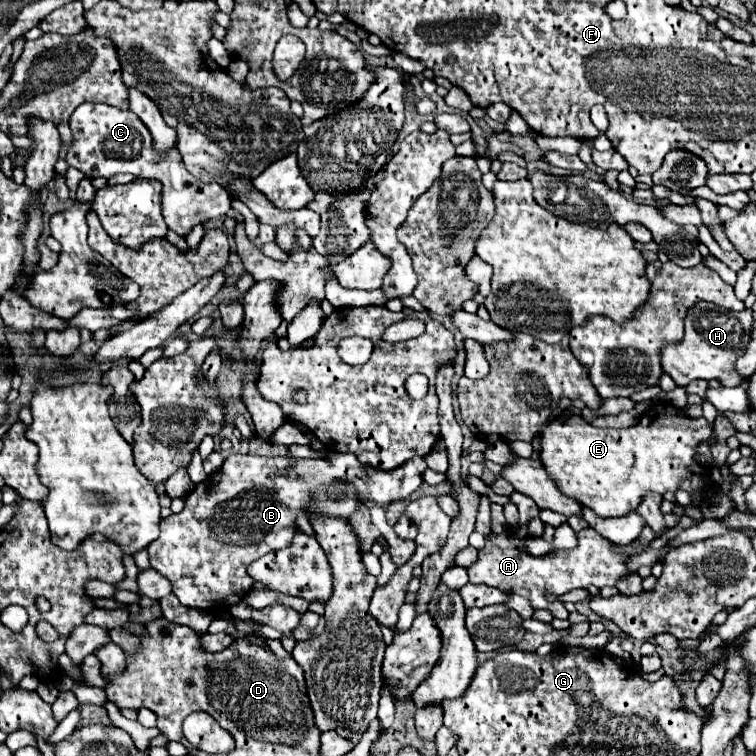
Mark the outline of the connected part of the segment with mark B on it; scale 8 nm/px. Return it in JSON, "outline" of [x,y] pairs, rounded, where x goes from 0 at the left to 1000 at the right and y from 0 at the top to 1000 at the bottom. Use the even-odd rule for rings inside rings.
{"outline":[[[435,597],[427,607],[306,599],[292,620],[255,644],[255,649],[245,657],[245,671],[239,679],[229,679],[221,687],[213,687],[213,708],[194,724],[200,750],[226,769],[229,784],[245,803],[290,811],[292,803],[319,795],[321,787],[335,779],[337,769],[329,763],[327,750],[337,739],[361,726],[377,726],[385,721],[393,702],[393,679],[430,679],[438,684],[462,687],[467,679],[475,676],[475,668],[483,668],[483,663],[512,671],[515,665],[538,660],[546,649],[552,649],[552,644],[560,639],[557,628],[562,620],[565,615],[560,604],[546,604],[517,623],[501,623],[491,615],[475,612],[470,602],[448,597]]]}

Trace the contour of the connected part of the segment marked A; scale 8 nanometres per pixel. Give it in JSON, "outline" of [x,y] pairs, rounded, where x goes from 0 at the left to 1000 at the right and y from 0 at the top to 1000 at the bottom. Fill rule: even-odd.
{"outline":[[[851,697],[845,710],[832,718],[832,721],[813,721],[806,713],[795,710],[787,700],[771,700],[763,705],[763,724],[758,729],[729,729],[718,737],[702,737],[697,731],[697,716],[665,716],[665,705],[649,705],[642,710],[642,724],[634,726],[631,742],[618,750],[620,758],[620,771],[639,771],[639,774],[649,774],[663,779],[671,787],[689,787],[694,792],[700,792],[705,806],[726,806],[731,811],[731,816],[739,819],[750,819],[753,808],[747,806],[745,795],[726,795],[724,787],[734,787],[737,792],[745,784],[753,784],[763,776],[800,776],[800,774],[816,774],[816,769],[827,766],[829,761],[835,761],[835,755],[829,753],[829,742],[835,739],[835,734],[829,734],[829,729],[845,726],[853,729],[861,716],[869,713],[869,705],[861,697]],[[811,724],[819,726],[819,731],[811,729]]]}

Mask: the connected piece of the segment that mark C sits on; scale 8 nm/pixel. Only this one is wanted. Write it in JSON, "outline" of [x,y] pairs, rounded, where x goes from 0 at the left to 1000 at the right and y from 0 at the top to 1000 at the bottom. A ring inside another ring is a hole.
{"outline":[[[110,136],[107,142],[99,144],[99,149],[91,157],[91,168],[97,176],[97,189],[89,200],[89,218],[99,221],[104,226],[110,226],[115,234],[149,234],[155,229],[173,229],[181,234],[197,234],[197,237],[210,237],[216,242],[216,274],[218,274],[218,292],[224,298],[224,303],[229,303],[237,311],[247,311],[247,306],[266,295],[269,290],[284,290],[284,287],[295,287],[300,284],[300,279],[306,276],[306,263],[303,255],[298,250],[292,250],[290,242],[276,239],[276,231],[269,229],[263,237],[255,234],[247,224],[245,216],[239,216],[239,205],[237,200],[229,194],[218,202],[208,202],[202,197],[202,181],[197,176],[197,171],[192,171],[192,163],[187,163],[187,157],[181,157],[181,152],[176,152],[176,147],[171,144],[155,144],[155,142],[144,142],[139,136]]]}

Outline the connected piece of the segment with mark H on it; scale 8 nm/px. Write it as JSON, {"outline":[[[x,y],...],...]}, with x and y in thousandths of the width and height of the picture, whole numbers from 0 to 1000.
{"outline":[[[925,398],[914,409],[909,409],[906,417],[906,443],[901,451],[880,454],[874,459],[874,485],[877,491],[896,507],[896,509],[911,509],[919,501],[951,501],[959,512],[975,512],[985,504],[985,499],[975,496],[970,491],[972,480],[972,464],[980,467],[980,459],[991,454],[993,440],[993,409],[985,409],[980,414],[967,414],[956,406],[948,406],[946,401]]]}

